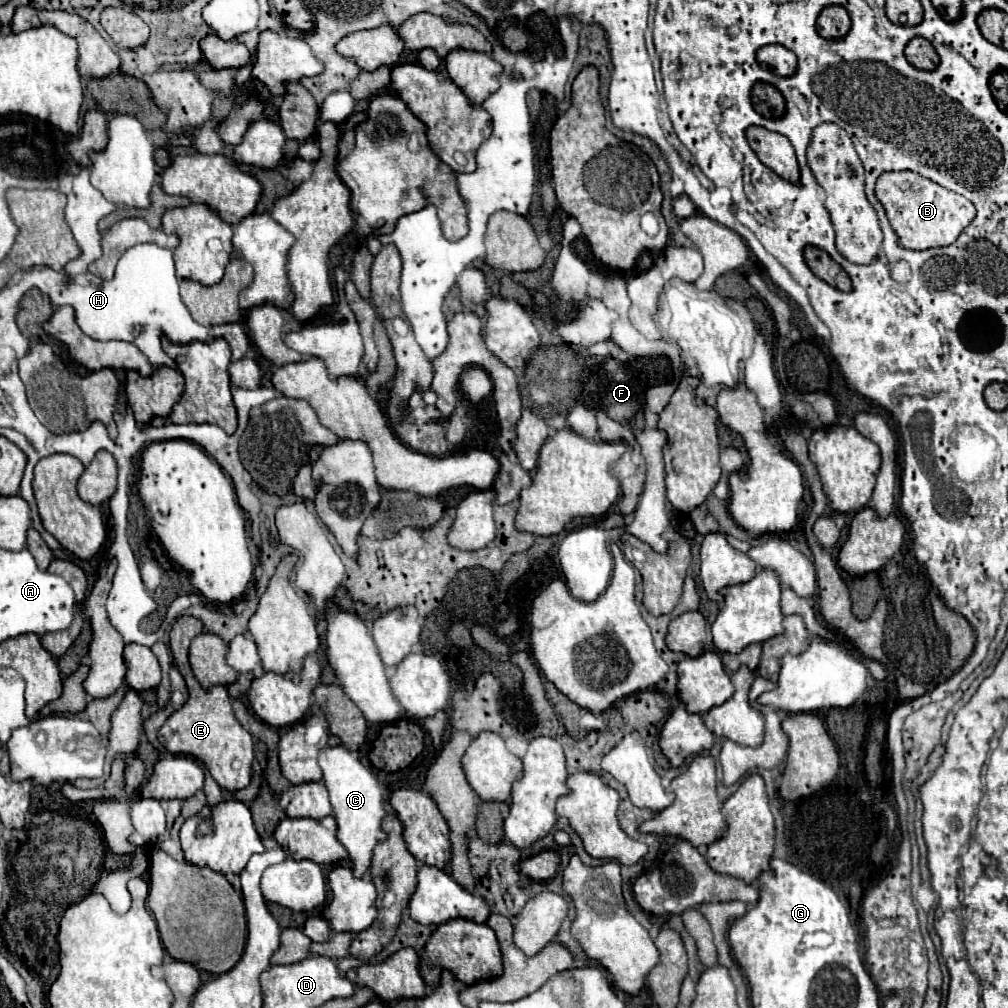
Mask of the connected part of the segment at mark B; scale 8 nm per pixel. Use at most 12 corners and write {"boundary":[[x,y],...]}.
{"boundary":[[908,170],[876,196],[900,244],[952,244],[976,216],[964,196]]}

